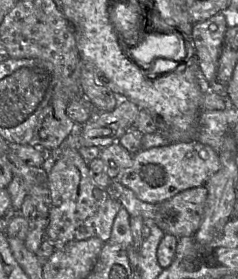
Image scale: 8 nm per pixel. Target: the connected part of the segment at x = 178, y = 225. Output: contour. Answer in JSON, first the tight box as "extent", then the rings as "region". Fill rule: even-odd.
{"extent":[154,186,206,239],"region":[[[205,186],[186,189],[157,204],[154,223],[177,239],[194,236],[203,220],[206,200]]]}

